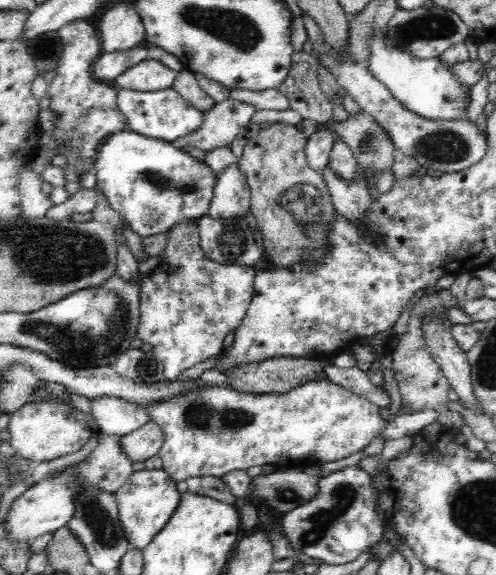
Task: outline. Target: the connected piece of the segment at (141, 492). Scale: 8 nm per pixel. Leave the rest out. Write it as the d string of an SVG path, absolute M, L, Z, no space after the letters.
M163 469L136 471L128 481L114 493L117 502L120 532L127 547L142 551L154 536L166 527L180 505L181 494L177 482L173 481Z

